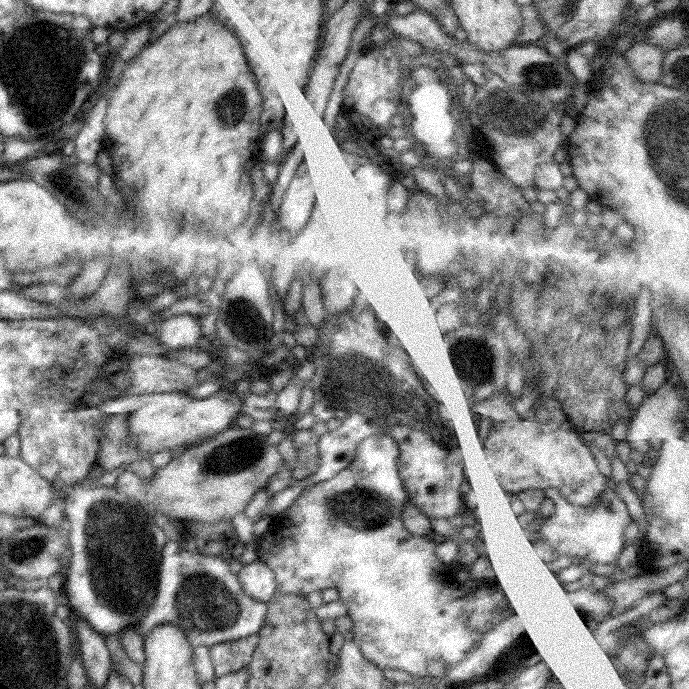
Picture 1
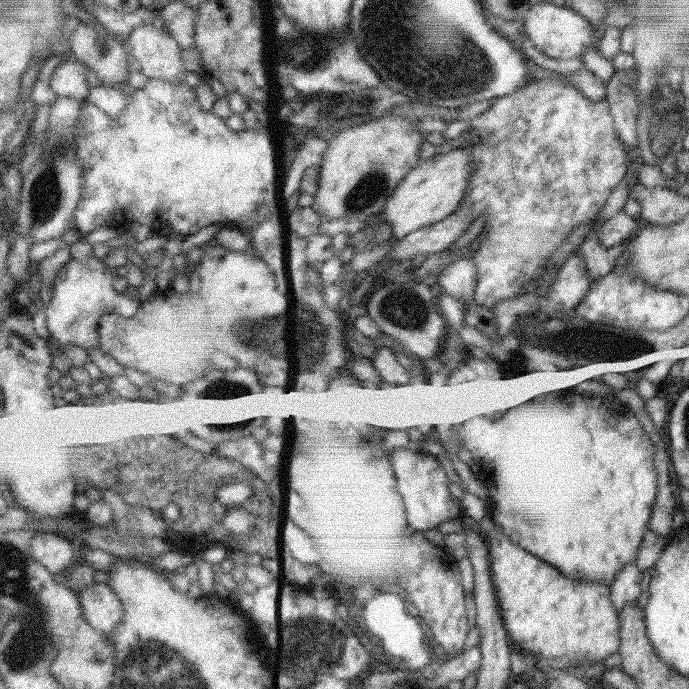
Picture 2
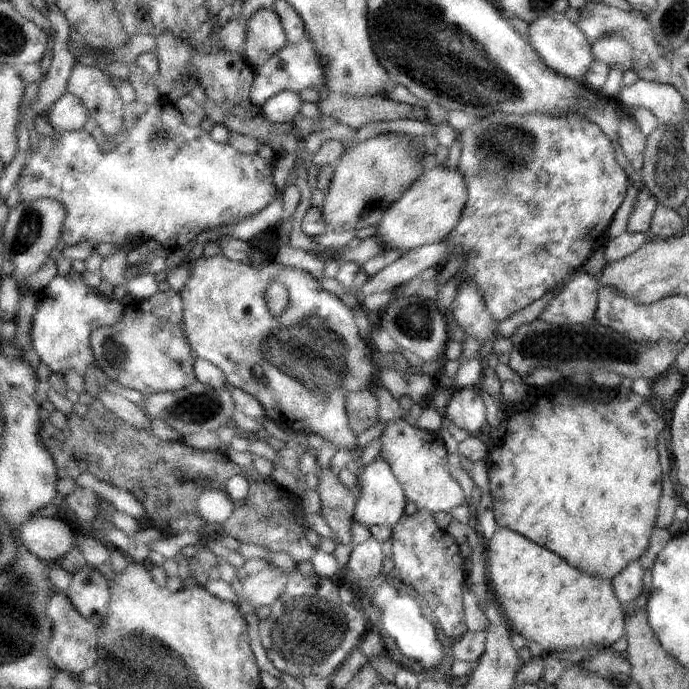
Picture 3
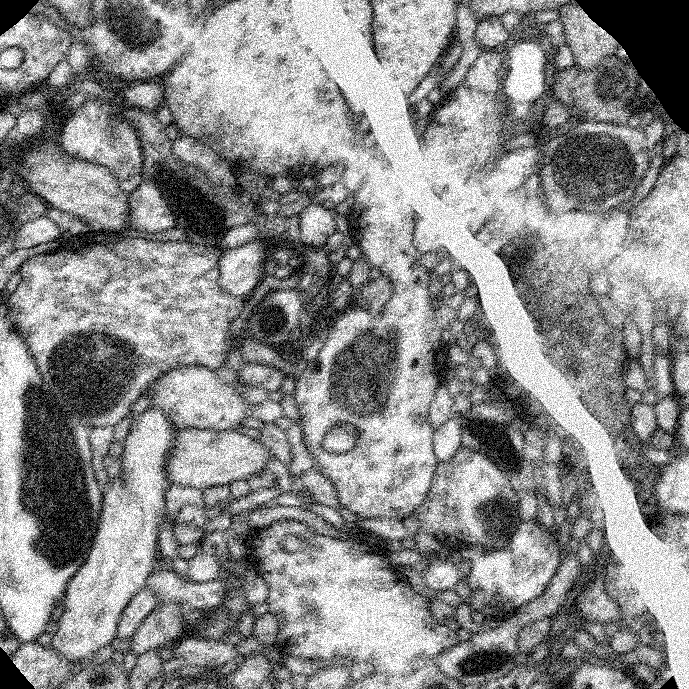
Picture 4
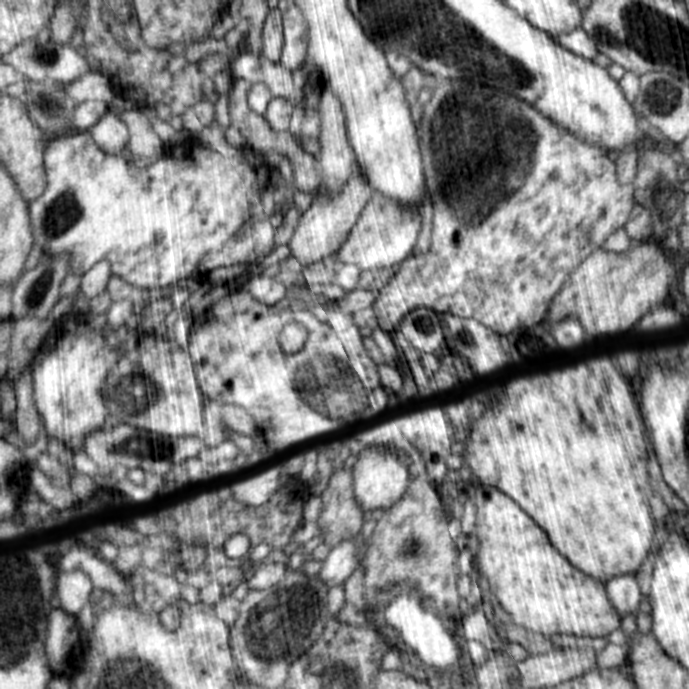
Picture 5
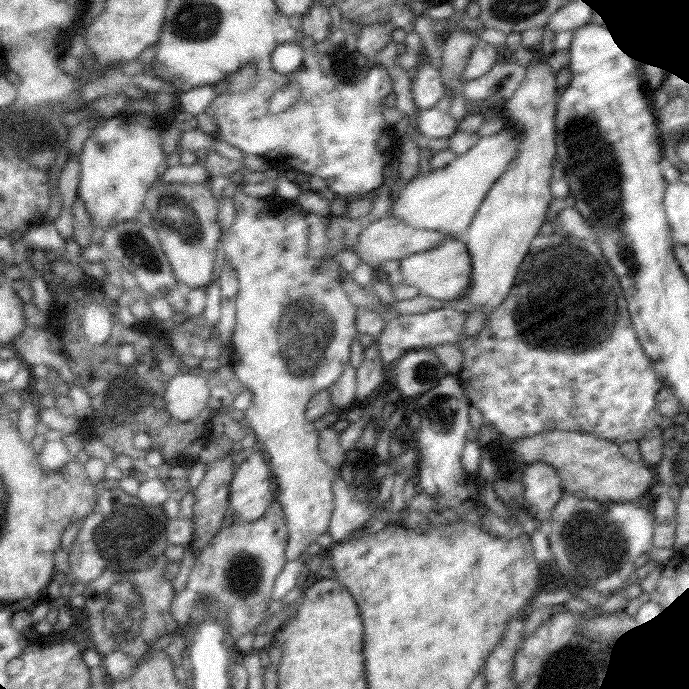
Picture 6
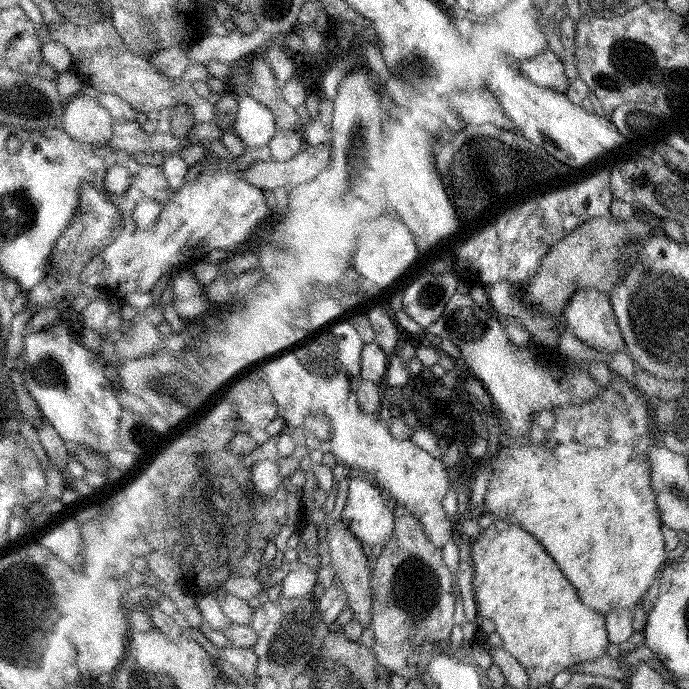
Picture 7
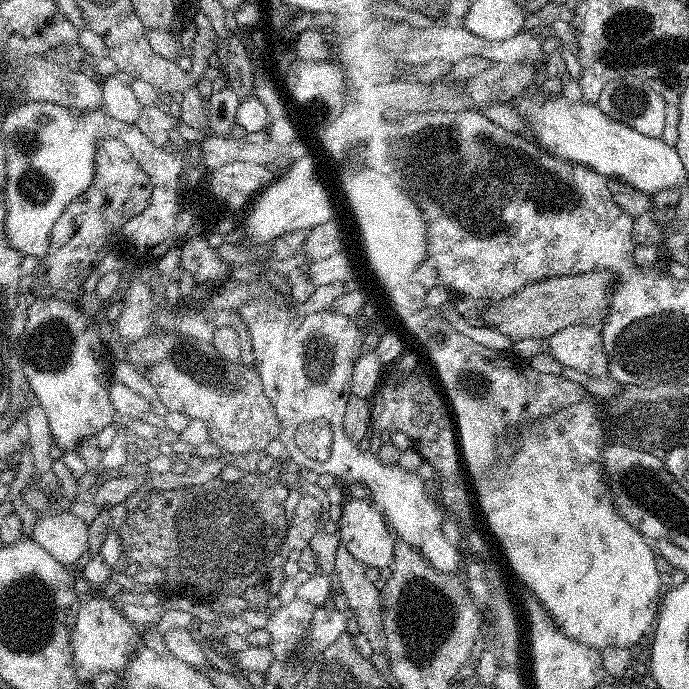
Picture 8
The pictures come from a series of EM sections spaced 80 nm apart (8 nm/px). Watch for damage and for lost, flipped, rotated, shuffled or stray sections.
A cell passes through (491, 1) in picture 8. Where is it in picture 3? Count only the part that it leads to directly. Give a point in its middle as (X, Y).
(565, 47)

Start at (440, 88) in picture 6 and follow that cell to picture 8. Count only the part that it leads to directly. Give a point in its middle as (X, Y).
(253, 117)

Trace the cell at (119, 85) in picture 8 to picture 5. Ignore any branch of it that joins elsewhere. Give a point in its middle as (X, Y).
(112, 135)

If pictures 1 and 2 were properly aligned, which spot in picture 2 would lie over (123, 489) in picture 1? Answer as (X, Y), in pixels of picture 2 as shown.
(462, 102)

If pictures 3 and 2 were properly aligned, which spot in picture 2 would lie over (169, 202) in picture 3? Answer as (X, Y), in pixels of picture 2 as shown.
(183, 189)

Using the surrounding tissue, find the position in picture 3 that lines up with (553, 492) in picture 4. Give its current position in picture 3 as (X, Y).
(98, 412)

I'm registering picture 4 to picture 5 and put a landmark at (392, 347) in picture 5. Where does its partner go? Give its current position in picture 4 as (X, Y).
(310, 327)

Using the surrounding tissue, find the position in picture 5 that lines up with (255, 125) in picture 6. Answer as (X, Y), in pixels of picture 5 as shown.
(154, 262)

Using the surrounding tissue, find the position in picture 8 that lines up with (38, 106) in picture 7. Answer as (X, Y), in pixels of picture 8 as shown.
(67, 84)

